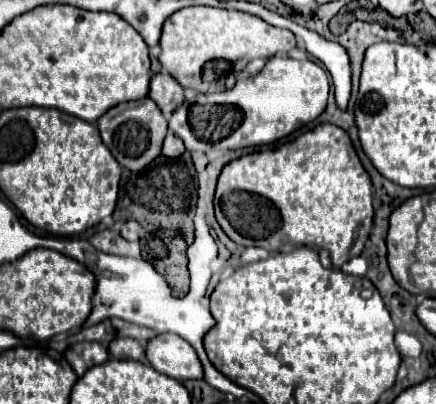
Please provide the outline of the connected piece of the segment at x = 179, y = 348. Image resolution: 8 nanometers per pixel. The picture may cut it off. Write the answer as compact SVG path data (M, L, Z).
M173 333L155 335L145 347L145 359L155 371L177 381L203 377L203 367L195 357L195 349Z

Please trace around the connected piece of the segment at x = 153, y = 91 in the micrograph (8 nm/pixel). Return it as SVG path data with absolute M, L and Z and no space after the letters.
M161 71L151 77L149 97L159 105L165 117L171 117L171 113L183 103L183 87L167 71Z

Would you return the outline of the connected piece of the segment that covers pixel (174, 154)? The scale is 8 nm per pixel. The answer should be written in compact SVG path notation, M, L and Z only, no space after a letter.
M171 131L167 133L165 141L163 141L163 155L169 159L177 159L185 153L185 145L183 141L179 141L179 137L175 137Z

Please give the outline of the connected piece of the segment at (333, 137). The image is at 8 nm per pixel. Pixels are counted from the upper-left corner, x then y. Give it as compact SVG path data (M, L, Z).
M321 123L289 143L255 151L227 163L217 181L213 205L217 223L237 245L263 247L269 253L277 253L285 243L317 245L329 251L335 269L363 251L373 227L371 179L363 169L349 135L331 123Z

